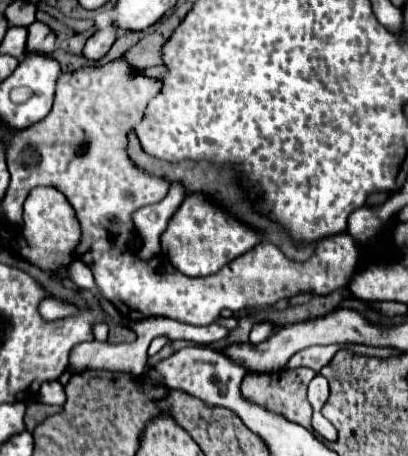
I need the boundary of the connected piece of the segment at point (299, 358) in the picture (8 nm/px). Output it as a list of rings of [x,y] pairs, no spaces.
[[[328,345],[328,347],[310,347],[310,349],[302,349],[296,355],[290,357],[290,361],[286,363],[284,369],[296,369],[296,367],[307,367],[319,373],[332,359],[334,351],[338,351],[340,347],[336,345]]]

